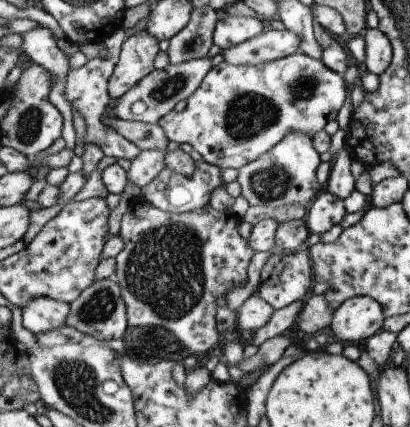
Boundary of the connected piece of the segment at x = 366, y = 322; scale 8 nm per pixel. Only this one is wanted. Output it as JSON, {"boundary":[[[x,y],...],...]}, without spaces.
{"boundary":[[[369,296],[343,300],[333,311],[329,329],[342,343],[365,341],[382,329],[381,306]]]}

